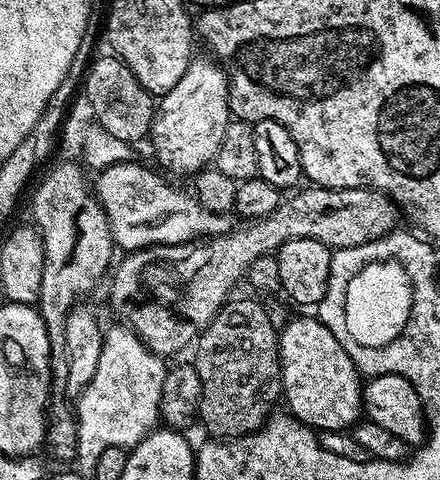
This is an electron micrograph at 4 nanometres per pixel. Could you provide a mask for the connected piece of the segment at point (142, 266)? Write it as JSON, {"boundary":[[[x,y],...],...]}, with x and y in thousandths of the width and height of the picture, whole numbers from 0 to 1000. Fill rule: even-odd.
{"boundary":[[[714,383],[700,385],[695,390],[700,396],[682,394],[677,400],[682,404],[664,402],[661,415],[636,419],[634,431],[625,435],[618,446],[591,454],[586,458],[573,460],[555,479],[543,479],[543,475],[527,475],[516,488],[495,488],[491,496],[466,496],[459,500],[445,500],[439,504],[414,504],[411,508],[393,508],[391,513],[332,513],[325,521],[302,521],[286,531],[289,540],[273,550],[270,556],[264,552],[259,556],[257,569],[250,573],[252,579],[252,638],[261,644],[261,654],[273,673],[286,679],[291,688],[300,688],[311,702],[318,704],[327,717],[334,719],[336,729],[345,729],[350,738],[364,742],[382,742],[380,738],[398,738],[405,729],[416,729],[436,719],[450,706],[452,698],[459,696],[461,685],[477,675],[489,663],[491,654],[507,644],[507,631],[518,627],[527,619],[532,600],[541,588],[550,590],[555,585],[566,550],[575,550],[575,542],[584,542],[584,533],[595,529],[614,529],[618,525],[632,523],[634,515],[650,508],[657,500],[675,500],[677,496],[709,496],[720,500],[730,508],[750,513],[755,523],[766,523],[770,519],[802,517],[811,510],[827,510],[832,504],[843,504],[852,496],[866,496],[873,490],[895,481],[900,473],[907,471],[907,446],[911,454],[911,438],[900,423],[891,421],[886,413],[866,396],[845,396],[841,392],[793,392],[791,396],[750,396],[736,388],[720,388]]]}

